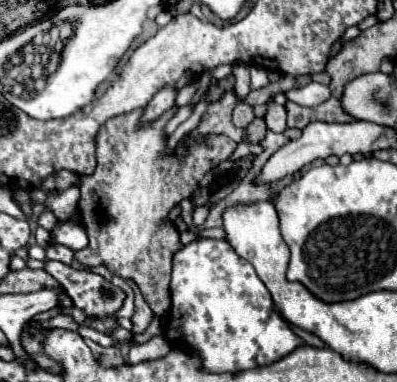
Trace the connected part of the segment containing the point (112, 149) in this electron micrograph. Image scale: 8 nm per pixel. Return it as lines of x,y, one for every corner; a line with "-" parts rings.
176,108
168,110
156,124
148,124
148,128
136,128
140,112
116,116
98,132
98,166
92,176
80,176
80,222
88,232
90,244
76,252
76,260
88,268
106,264
116,276
134,280
154,314
166,316
172,306
168,292
172,258
184,244
178,230
162,220
180,200
190,198
208,170
232,154
236,142
224,134
208,136
206,142
192,144
190,154
184,158
174,154
162,156
166,142
162,128
174,116

